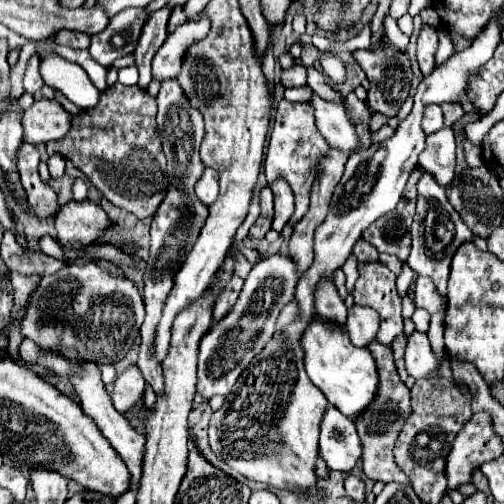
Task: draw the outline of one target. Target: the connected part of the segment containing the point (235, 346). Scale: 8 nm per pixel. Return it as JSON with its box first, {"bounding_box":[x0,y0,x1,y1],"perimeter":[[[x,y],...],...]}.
{"bounding_box":[197,254,297,402],"perimeter":[[[283,254],[261,260],[245,278],[237,304],[231,308],[225,320],[213,322],[209,332],[201,338],[199,364],[197,364],[197,392],[209,402],[213,396],[227,396],[237,382],[237,376],[249,366],[249,360],[257,356],[263,346],[275,334],[275,320],[283,306],[293,300],[297,284],[297,272],[293,260]]]}

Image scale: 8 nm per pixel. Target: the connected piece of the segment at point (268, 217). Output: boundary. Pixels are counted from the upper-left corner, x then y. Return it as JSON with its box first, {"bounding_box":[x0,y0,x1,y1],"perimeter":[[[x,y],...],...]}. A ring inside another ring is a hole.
{"bounding_box":[249,188,273,238],"perimeter":[[[263,188],[261,190],[261,212],[259,212],[259,218],[257,218],[257,222],[251,226],[251,230],[249,230],[249,234],[253,236],[253,238],[263,238],[269,230],[271,230],[271,220],[273,220],[273,192],[271,192],[271,188]]]}

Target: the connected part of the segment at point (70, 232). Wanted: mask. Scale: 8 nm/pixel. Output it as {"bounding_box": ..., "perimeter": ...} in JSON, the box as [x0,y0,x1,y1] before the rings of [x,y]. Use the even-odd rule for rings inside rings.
{"bounding_box":[55,200,115,250],"perimeter":[[[73,200],[61,208],[55,220],[55,228],[63,246],[79,250],[83,246],[95,244],[103,236],[103,232],[115,228],[115,224],[99,204],[91,200]]]}

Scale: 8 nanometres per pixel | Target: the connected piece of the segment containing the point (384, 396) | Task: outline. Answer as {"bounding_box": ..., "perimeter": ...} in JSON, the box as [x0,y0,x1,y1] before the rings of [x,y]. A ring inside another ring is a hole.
{"bounding_box":[355,340,411,484],"perimeter":[[[373,340],[369,344],[369,350],[377,362],[377,370],[379,370],[379,392],[377,398],[373,400],[373,404],[355,418],[355,426],[363,444],[363,472],[367,474],[367,478],[375,480],[375,482],[399,482],[399,484],[407,484],[407,476],[397,468],[395,460],[393,460],[393,444],[405,424],[405,420],[411,414],[411,406],[409,406],[409,388],[403,384],[403,380],[397,376],[397,368],[393,362],[393,352],[389,346],[379,344],[377,340]]]}

